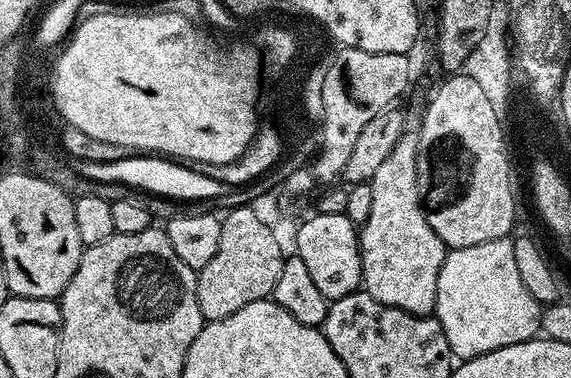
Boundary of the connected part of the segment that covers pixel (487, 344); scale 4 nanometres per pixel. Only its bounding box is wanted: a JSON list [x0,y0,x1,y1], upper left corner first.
[434,237,542,360]

